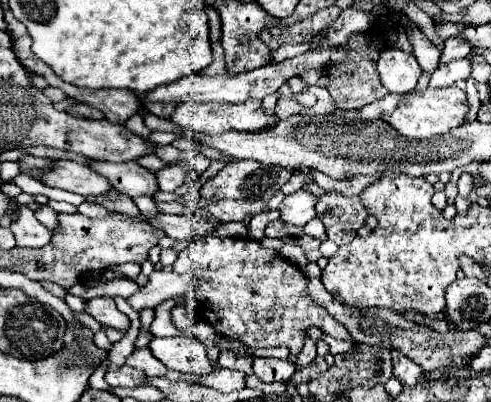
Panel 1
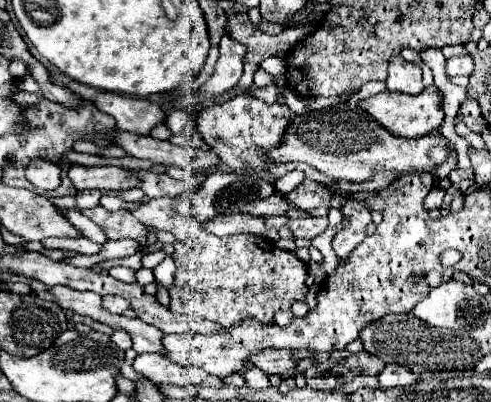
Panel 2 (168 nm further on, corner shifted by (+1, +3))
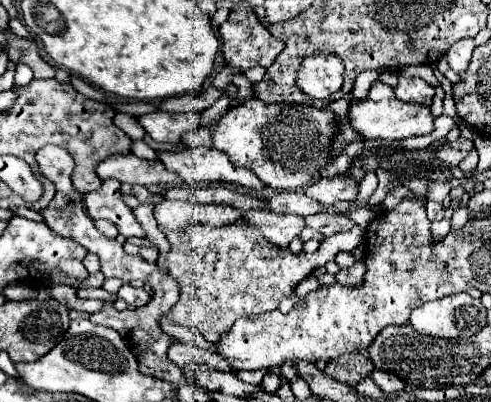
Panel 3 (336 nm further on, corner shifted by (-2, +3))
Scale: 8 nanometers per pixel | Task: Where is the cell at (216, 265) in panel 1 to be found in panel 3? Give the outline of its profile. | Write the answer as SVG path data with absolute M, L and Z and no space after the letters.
M244 223L226 227L192 225L182 233L164 233L170 241L170 251L166 255L168 271L176 277L180 287L180 299L168 313L168 319L176 325L200 331L210 343L216 343L238 317L274 311L280 305L280 299L292 295L296 285L312 275L316 267L324 267L340 251L354 251L366 237L364 229L356 225L350 231L324 239L320 249L308 255L304 251L292 253L288 247L282 249L272 245Z

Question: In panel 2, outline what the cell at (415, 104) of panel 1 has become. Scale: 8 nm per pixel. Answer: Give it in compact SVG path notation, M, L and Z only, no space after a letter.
M429 85L425 87L419 95L405 95L405 93L395 93L395 91L383 91L379 95L373 95L365 101L359 103L361 109L365 109L369 115L373 115L385 129L399 137L407 139L417 139L423 137L435 129L441 127L445 113L443 113L443 95L439 87Z

